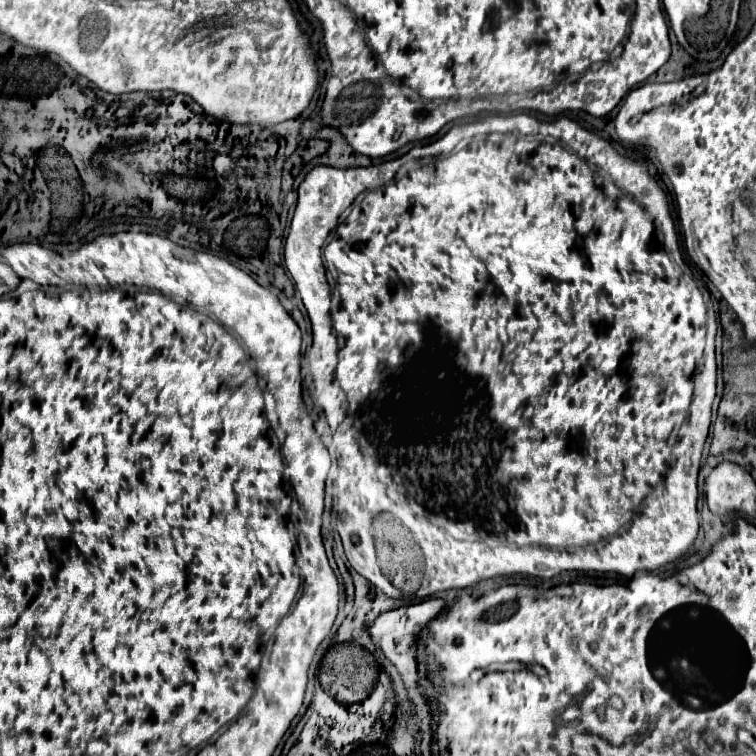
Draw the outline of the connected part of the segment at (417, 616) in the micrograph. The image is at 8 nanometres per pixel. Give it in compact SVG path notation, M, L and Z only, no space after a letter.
M428 599L416 605L402 605L400 609L386 611L368 629L370 639L384 651L386 657L394 657L394 653L398 653L398 645L416 645L414 639L442 609L442 599Z

